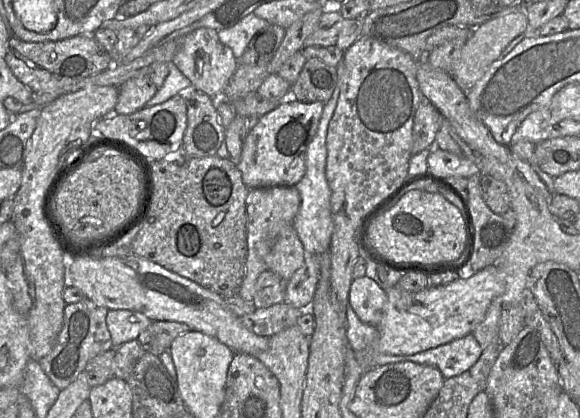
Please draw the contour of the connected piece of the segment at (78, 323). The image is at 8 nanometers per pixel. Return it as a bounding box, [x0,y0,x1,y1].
[39,299,113,390]

